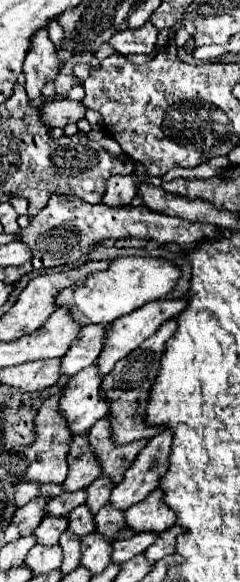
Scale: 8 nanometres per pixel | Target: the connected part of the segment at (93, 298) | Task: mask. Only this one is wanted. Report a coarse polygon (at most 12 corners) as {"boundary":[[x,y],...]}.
{"boundary":[[114,259],[62,289],[56,307],[108,325],[174,289],[180,269]]}

